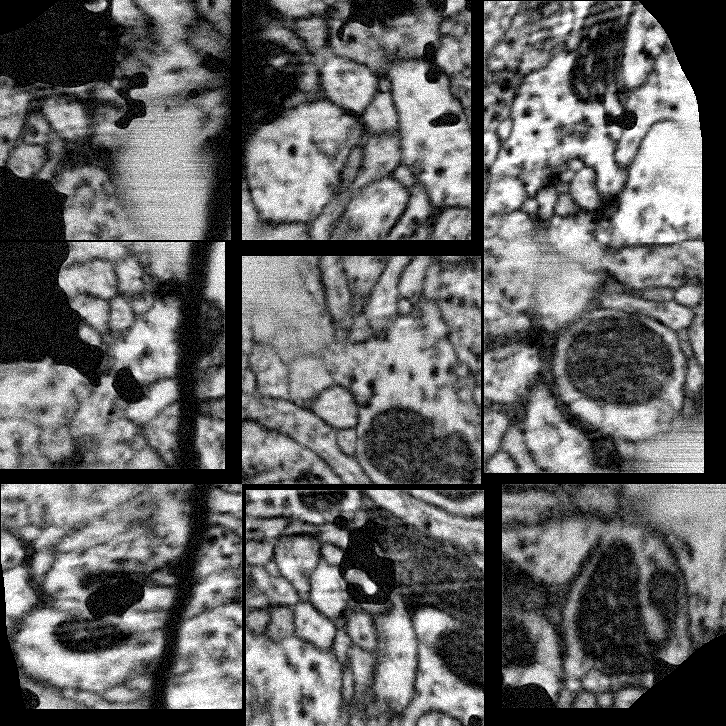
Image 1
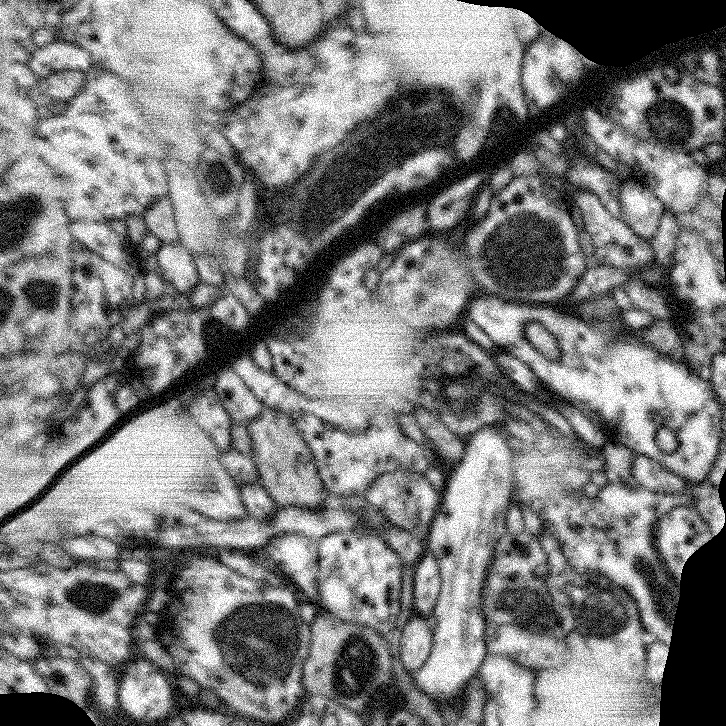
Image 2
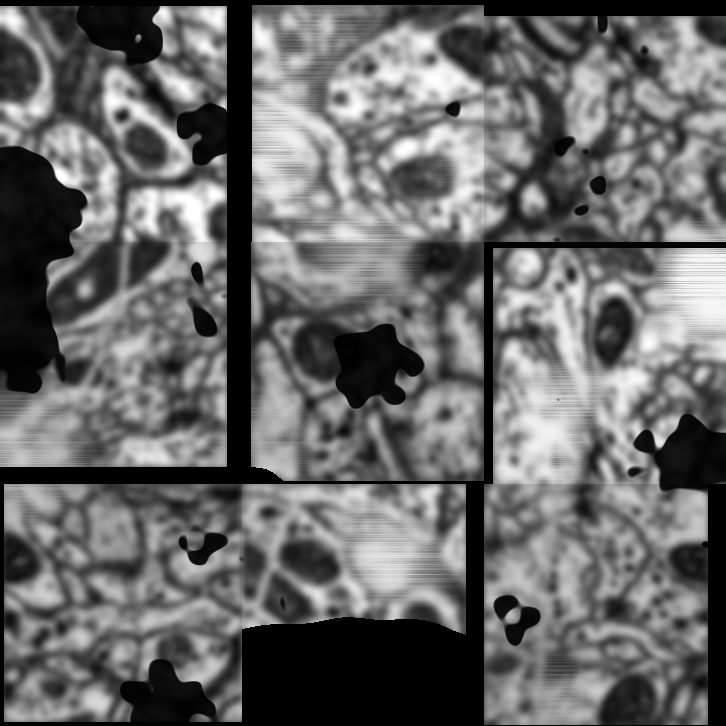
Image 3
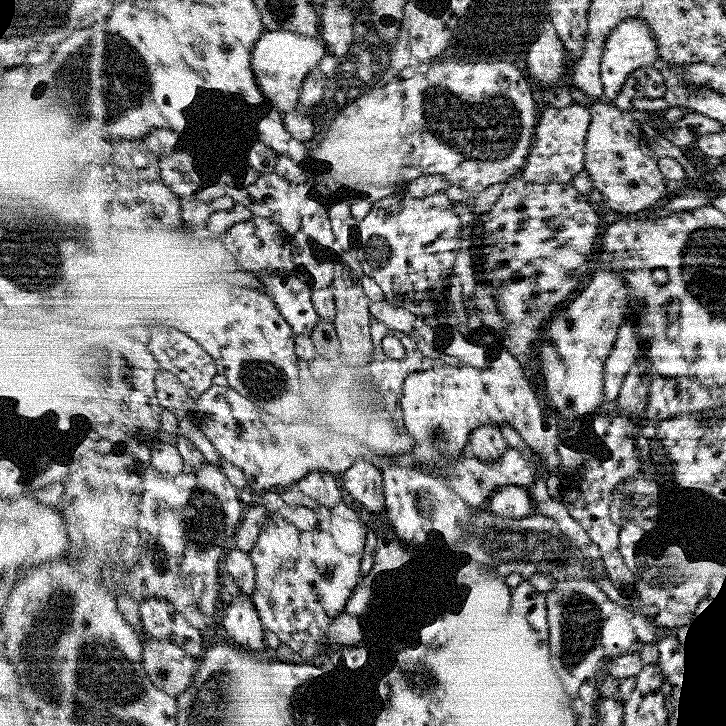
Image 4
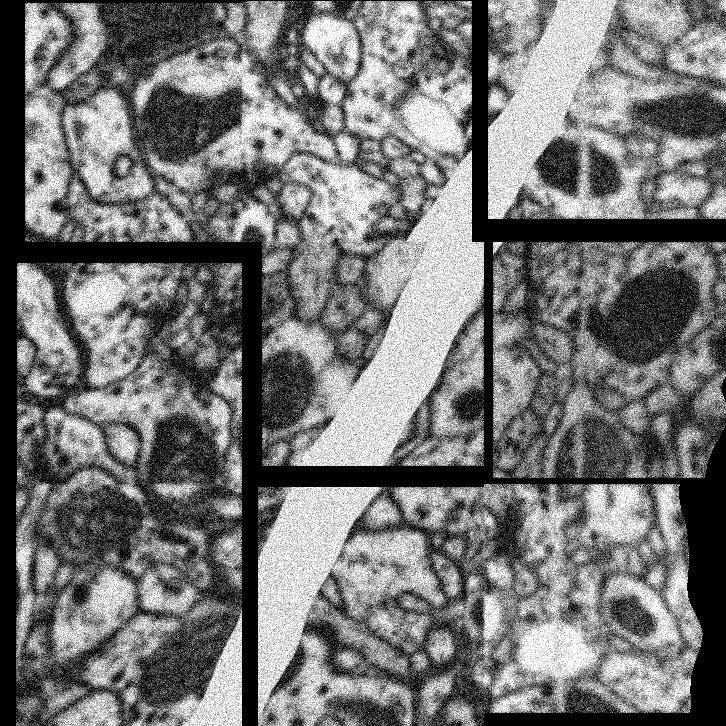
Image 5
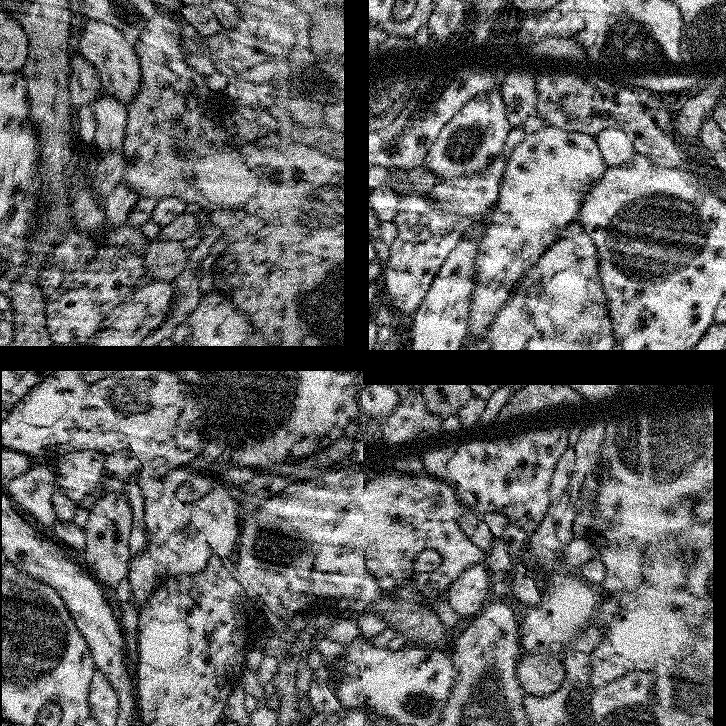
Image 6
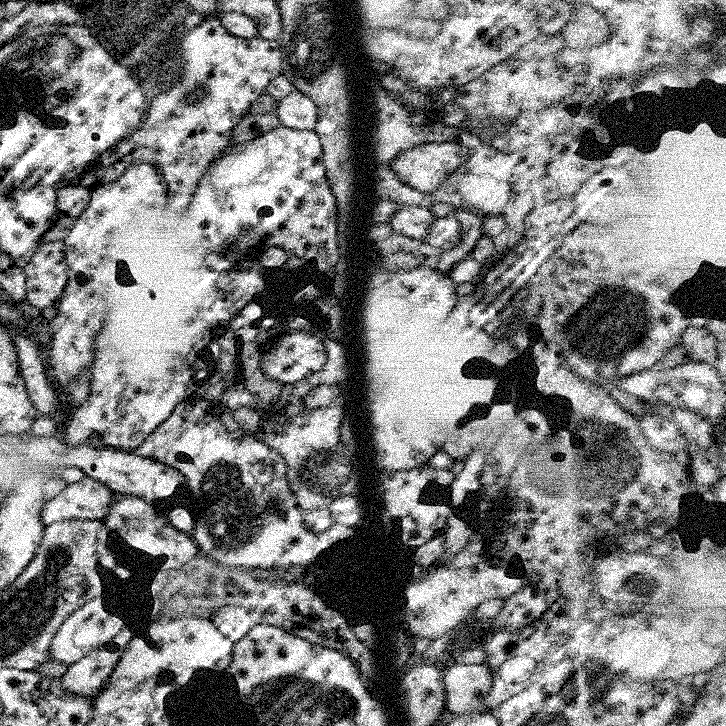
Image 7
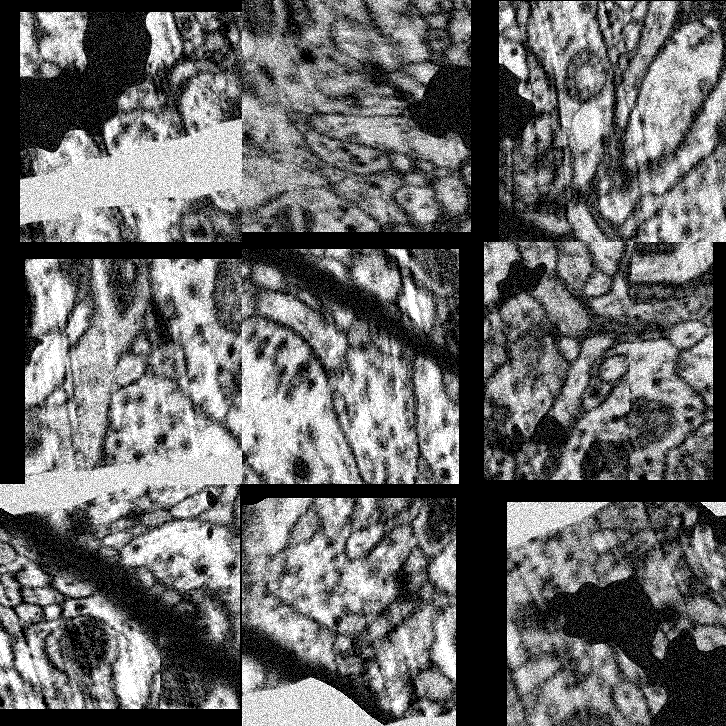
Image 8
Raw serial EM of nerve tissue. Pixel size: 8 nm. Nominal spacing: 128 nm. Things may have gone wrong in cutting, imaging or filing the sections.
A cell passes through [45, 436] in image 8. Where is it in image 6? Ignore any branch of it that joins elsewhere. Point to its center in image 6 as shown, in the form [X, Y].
[108, 119]

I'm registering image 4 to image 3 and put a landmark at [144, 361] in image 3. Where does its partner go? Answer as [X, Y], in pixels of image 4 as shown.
[154, 223]

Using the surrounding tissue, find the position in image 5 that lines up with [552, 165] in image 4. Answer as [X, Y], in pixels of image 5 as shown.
[109, 178]

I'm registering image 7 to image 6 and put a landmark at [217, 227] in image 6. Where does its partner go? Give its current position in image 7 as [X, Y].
[473, 238]

